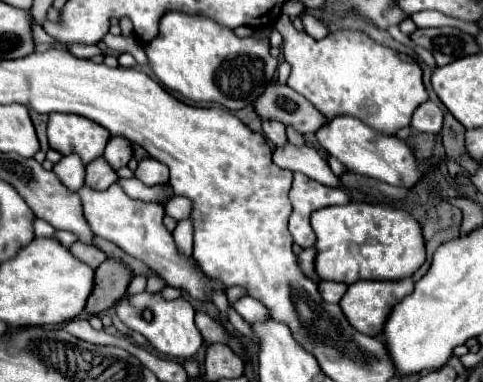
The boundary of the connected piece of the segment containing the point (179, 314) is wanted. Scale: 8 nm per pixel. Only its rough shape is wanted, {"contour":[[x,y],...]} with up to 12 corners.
{"contour":[[137,293],[117,317],[167,357],[193,357],[203,337],[187,299]]}

